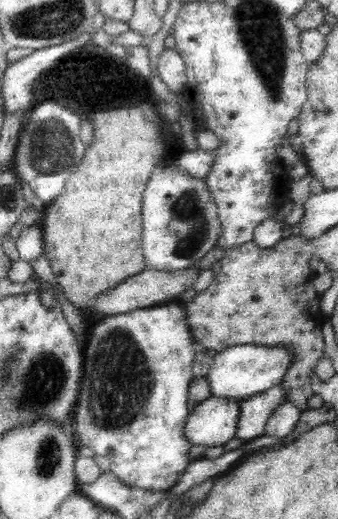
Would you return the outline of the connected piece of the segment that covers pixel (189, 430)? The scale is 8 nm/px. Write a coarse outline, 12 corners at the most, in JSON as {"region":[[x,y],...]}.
{"region":[[210,396],[188,413],[190,445],[236,436],[241,402]]}

